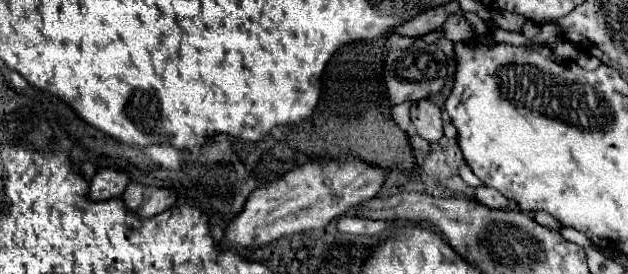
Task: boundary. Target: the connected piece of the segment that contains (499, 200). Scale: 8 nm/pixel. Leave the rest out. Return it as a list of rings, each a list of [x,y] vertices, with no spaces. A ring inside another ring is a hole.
[[[477,186],[475,188],[475,198],[489,208],[503,208],[507,204],[507,198],[501,196],[501,192],[497,192],[489,186]]]

